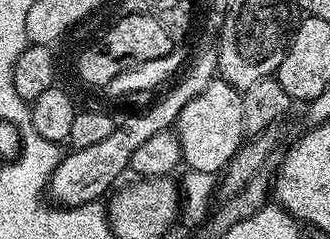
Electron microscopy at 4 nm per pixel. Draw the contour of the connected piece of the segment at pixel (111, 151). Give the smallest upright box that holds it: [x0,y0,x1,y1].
[48,49,218,206]

